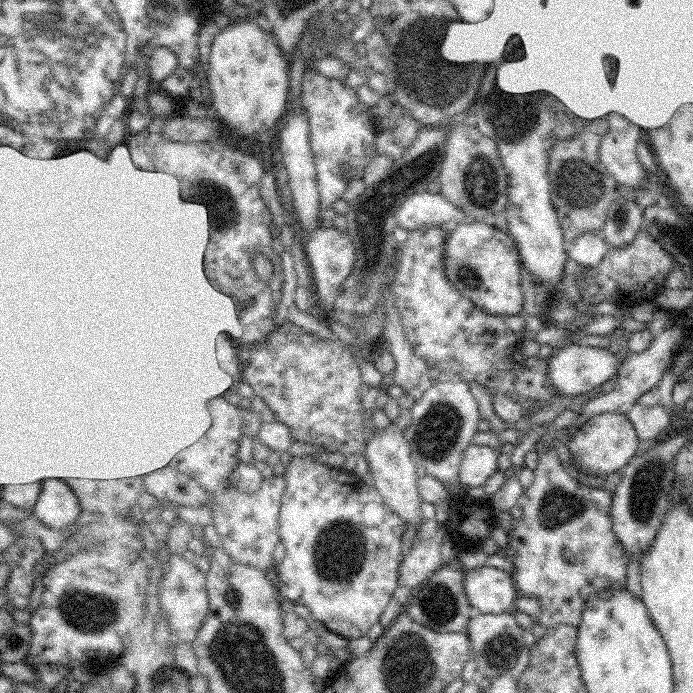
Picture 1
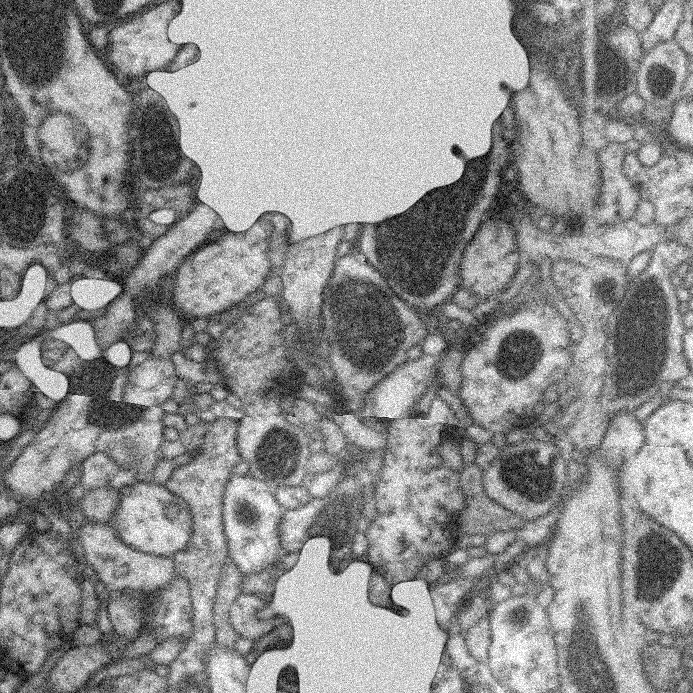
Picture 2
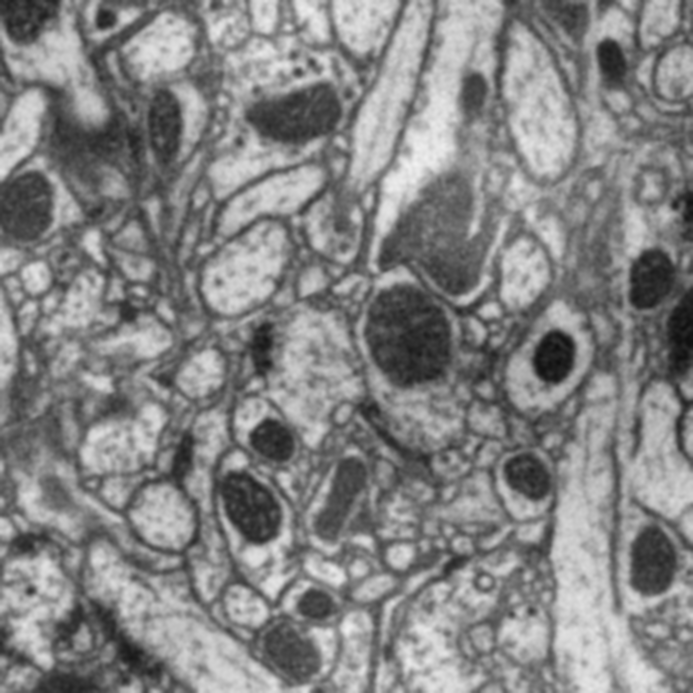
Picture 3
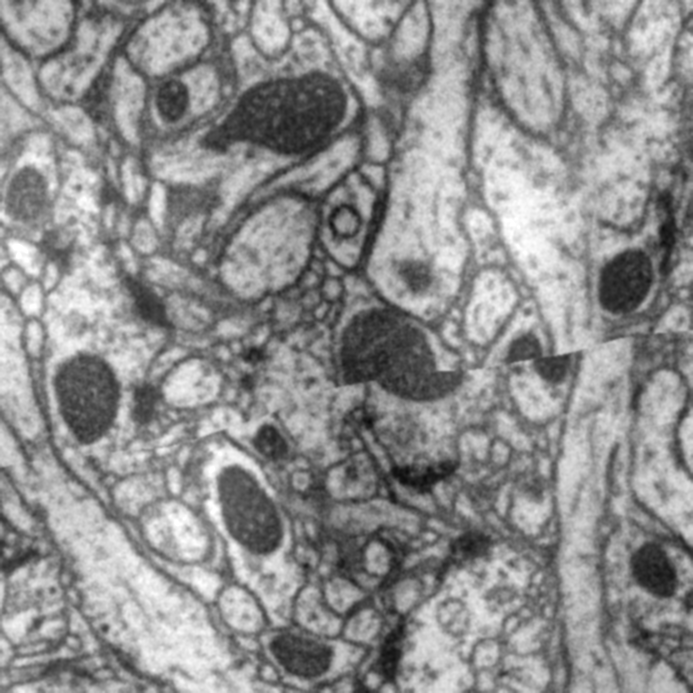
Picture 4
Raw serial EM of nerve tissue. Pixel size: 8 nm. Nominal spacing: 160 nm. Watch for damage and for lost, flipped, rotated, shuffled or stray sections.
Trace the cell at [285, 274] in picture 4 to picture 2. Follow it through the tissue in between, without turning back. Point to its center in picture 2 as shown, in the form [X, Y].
[221, 274]

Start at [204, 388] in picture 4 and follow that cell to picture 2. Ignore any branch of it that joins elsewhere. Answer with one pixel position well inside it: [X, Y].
[149, 384]

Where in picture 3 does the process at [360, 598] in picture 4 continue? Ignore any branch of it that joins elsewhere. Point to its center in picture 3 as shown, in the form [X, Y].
[315, 567]

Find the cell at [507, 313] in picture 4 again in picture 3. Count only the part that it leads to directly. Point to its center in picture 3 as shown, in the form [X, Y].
[525, 273]

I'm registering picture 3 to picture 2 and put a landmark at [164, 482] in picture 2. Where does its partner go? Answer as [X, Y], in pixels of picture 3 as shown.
[160, 473]

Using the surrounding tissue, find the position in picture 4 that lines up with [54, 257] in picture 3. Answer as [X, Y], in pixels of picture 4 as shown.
[56, 253]

